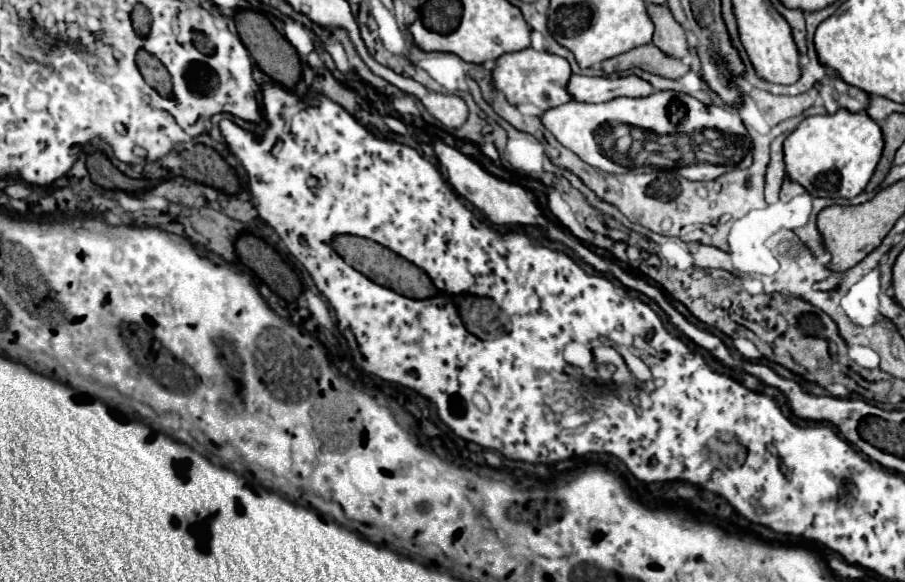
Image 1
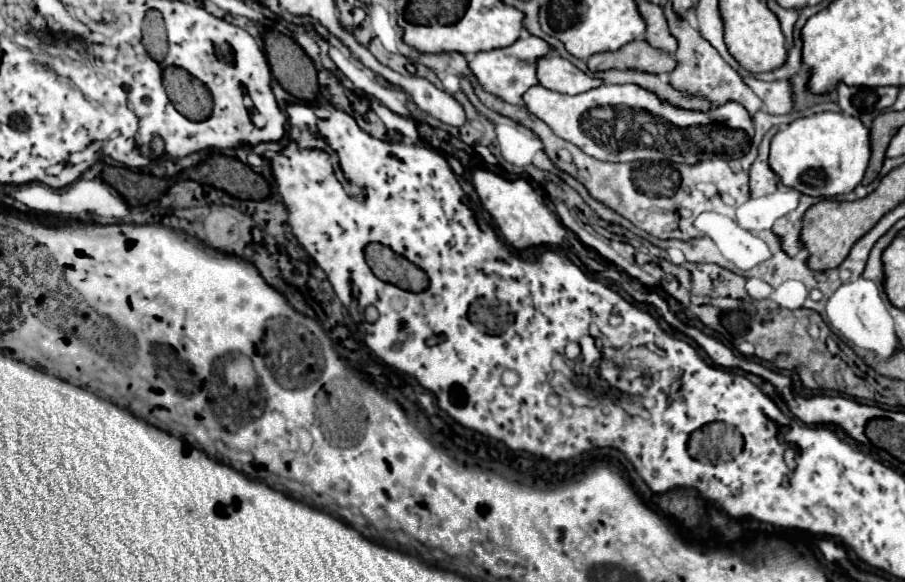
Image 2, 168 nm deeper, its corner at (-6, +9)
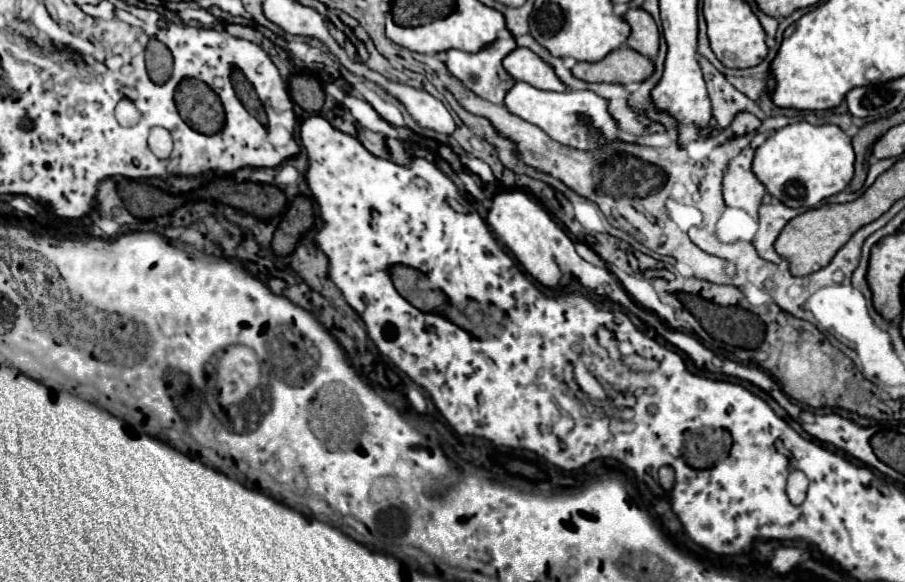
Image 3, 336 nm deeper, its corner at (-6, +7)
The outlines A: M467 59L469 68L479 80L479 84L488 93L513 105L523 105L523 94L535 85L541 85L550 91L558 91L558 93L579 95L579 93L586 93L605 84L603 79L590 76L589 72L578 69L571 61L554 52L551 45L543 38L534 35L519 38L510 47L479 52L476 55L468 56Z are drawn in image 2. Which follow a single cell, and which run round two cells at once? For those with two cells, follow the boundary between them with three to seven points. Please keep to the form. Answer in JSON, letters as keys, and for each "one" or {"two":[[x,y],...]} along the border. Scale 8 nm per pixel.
{"A":{"two":[[553,51],[543,56],[537,62],[539,84]]}}

